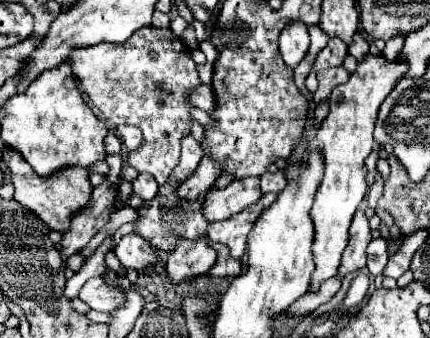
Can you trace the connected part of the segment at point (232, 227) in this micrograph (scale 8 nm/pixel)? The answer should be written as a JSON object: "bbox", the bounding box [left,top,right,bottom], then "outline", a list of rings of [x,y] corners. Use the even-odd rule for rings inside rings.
{"bbox":[208,194,276,258],"outline":[[[266,194],[250,208],[244,208],[242,212],[230,216],[222,222],[212,222],[208,226],[208,240],[220,242],[230,248],[230,254],[234,258],[242,258],[246,254],[246,238],[254,226],[254,222],[260,218],[264,208],[270,208],[270,204],[276,200],[276,194]]]}

